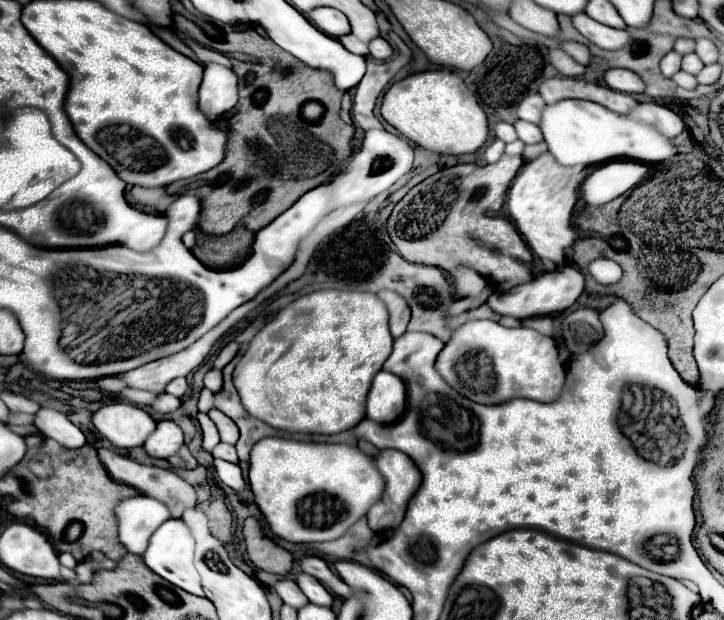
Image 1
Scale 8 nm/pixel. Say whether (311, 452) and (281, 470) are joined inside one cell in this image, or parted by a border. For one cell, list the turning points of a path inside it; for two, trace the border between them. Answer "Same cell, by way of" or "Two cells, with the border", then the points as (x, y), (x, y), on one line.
Same cell, by way of (296, 463)

